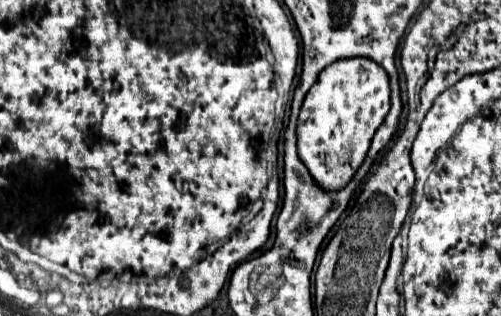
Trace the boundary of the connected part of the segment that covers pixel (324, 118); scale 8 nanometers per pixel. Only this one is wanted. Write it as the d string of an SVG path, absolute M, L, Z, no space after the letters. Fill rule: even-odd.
M338 59L338 63L332 63L318 75L318 83L310 87L302 109L298 117L296 137L298 137L298 157L310 171L312 179L318 183L322 191L340 191L340 187L346 187L350 183L350 177L356 175L358 167L364 163L370 139L374 137L374 131L384 123L386 115L390 111L390 79L382 65L374 63L372 59Z

